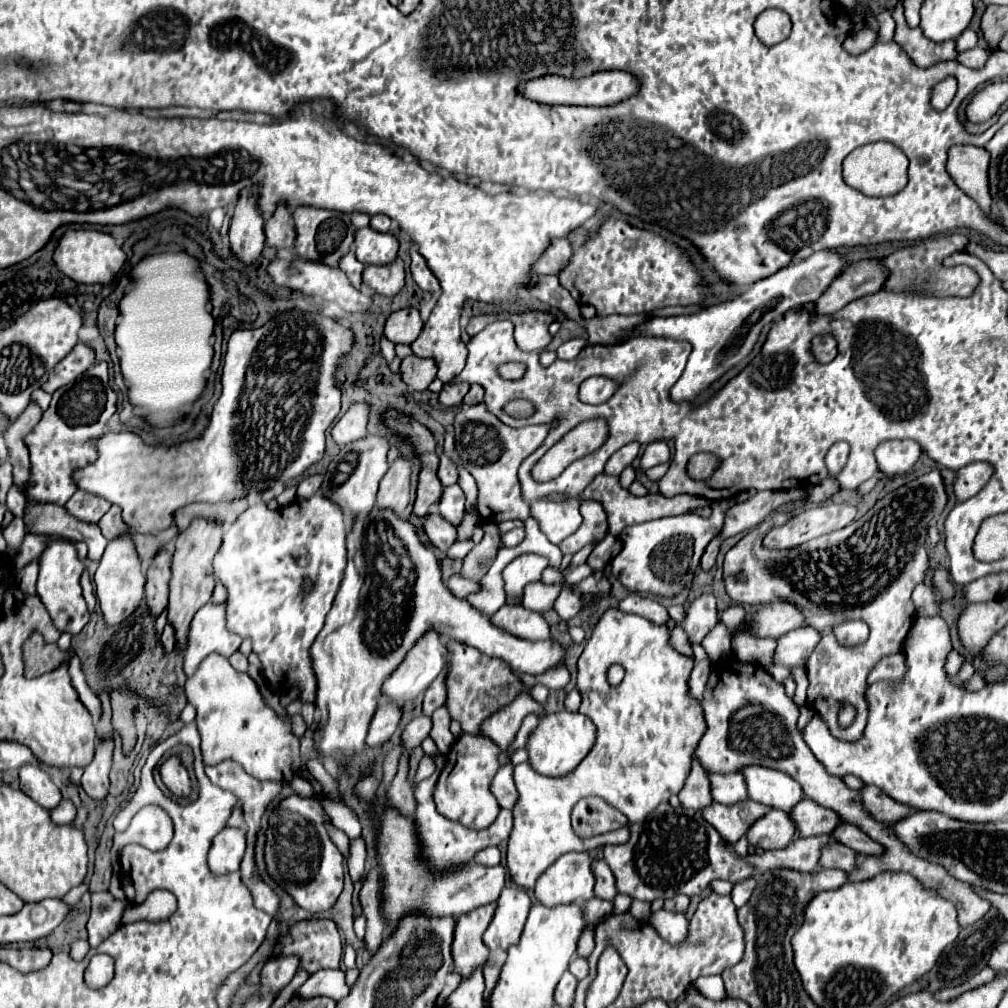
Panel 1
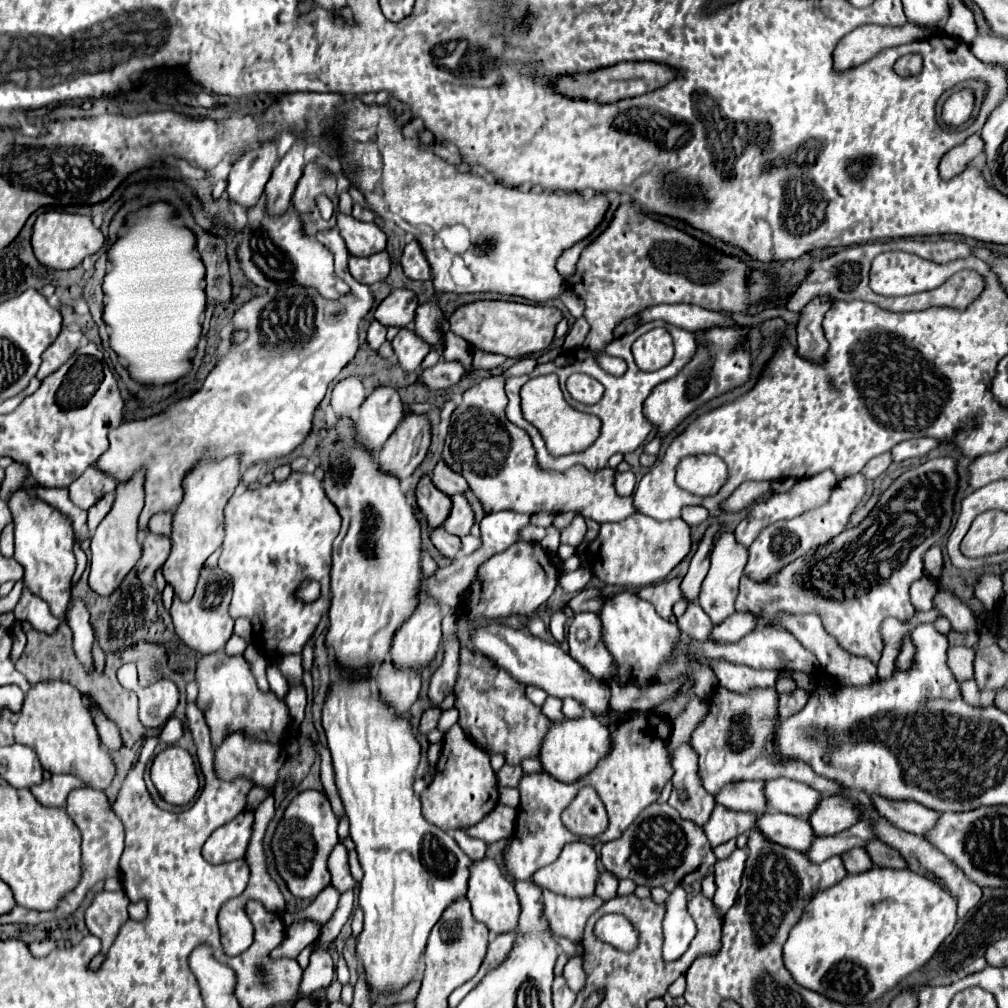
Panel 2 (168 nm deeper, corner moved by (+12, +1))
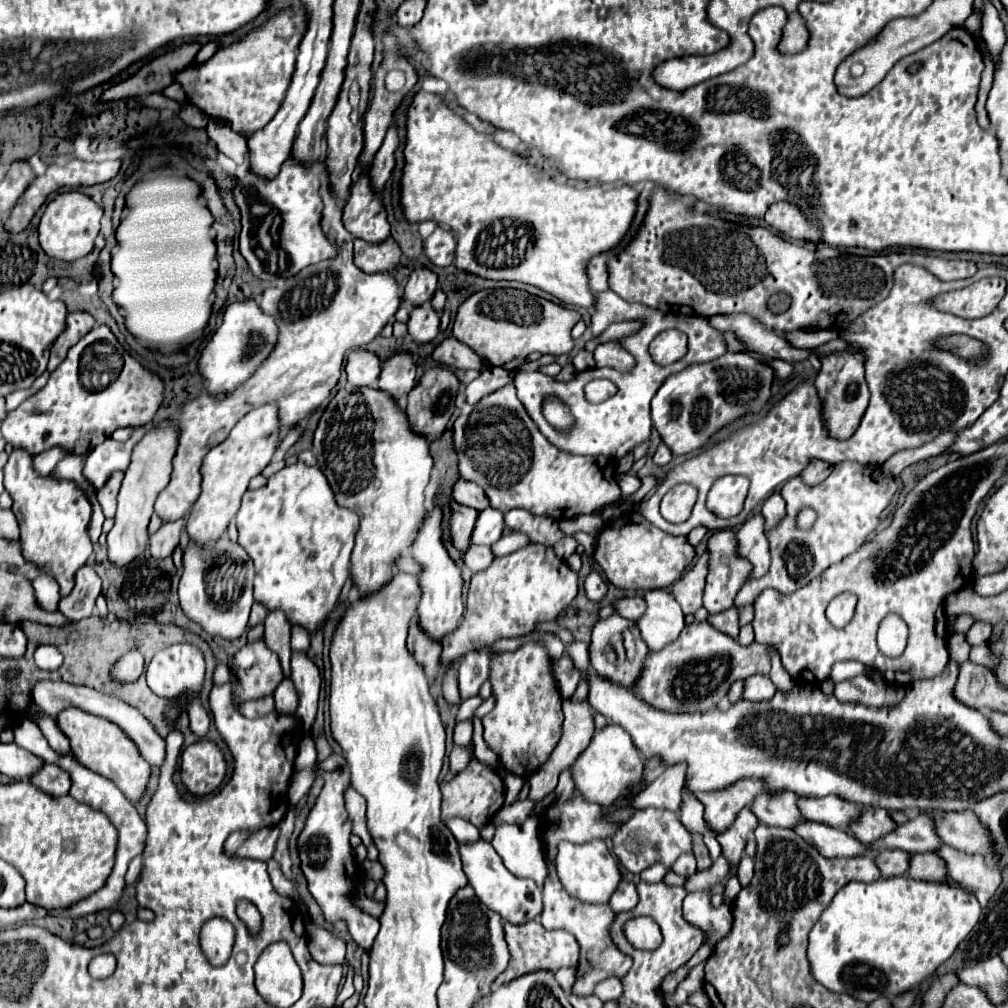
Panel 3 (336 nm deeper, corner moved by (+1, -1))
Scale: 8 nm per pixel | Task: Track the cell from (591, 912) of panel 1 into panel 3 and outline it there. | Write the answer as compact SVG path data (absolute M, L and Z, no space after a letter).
M547 862L549 876L543 886L543 912L541 912L541 924L547 926L547 930L567 930L569 934L575 936L579 942L579 968L577 968L577 980L571 988L571 994L575 996L591 996L595 986L611 976L623 978L633 960L631 956L619 952L611 938L611 924L615 920L615 912L611 906L595 906L595 904L585 904L579 902L577 898L571 898L563 890L563 884L559 882L559 876L555 874L555 862Z

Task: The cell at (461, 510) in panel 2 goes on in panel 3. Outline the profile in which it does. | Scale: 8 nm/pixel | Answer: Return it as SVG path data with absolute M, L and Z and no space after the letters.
M487 508L477 518L477 526L475 526L475 532L471 536L471 542L491 546L503 536L503 530L505 530L503 514L499 510Z

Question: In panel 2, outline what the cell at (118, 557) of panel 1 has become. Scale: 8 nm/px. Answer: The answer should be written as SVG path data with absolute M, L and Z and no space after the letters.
M136 474L128 484L118 484L116 488L116 500L108 516L100 522L96 532L90 540L90 576L88 584L92 592L98 596L110 596L116 586L124 582L128 572L136 566L142 554L142 544L138 540L138 516L144 506L144 490L142 490L142 476Z

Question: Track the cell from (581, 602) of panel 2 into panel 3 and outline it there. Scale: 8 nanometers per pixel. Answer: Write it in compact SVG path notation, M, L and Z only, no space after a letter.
M633 596L633 598L615 600L613 606L617 608L617 614L621 614L623 618L629 618L629 620L641 618L641 616L643 616L643 610L647 608L645 602L643 602L643 596Z

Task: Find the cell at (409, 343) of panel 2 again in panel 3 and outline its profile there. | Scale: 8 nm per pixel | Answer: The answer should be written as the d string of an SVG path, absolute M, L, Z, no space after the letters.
M425 302L423 306L415 306L409 316L409 334L415 342L431 342L439 332L439 312L431 306L431 302Z

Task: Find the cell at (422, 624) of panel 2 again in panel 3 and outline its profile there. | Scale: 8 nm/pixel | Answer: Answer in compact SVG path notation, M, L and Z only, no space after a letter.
M435 502L431 506L431 510L425 514L425 518L421 522L421 530L417 532L415 542L411 544L411 556L421 568L421 572L419 572L421 600L419 600L419 606L417 606L419 624L435 640L441 640L445 634L453 632L459 626L463 610L465 610L463 598L461 598L461 590L463 590L461 570L451 560L451 556L449 556L449 552L443 544L441 520L443 520L443 510L441 510L441 504Z

